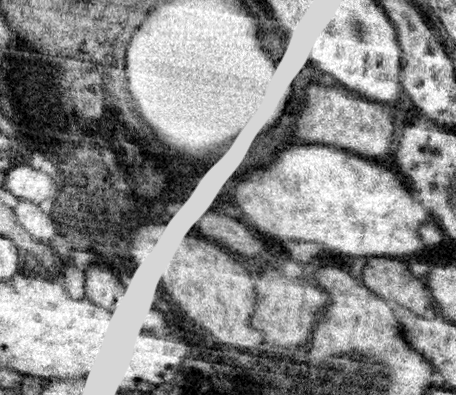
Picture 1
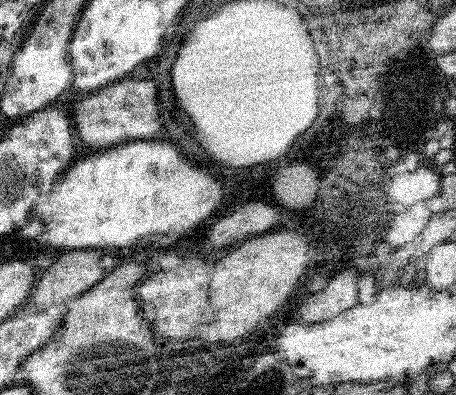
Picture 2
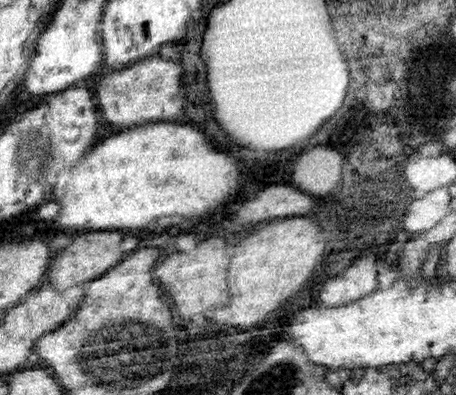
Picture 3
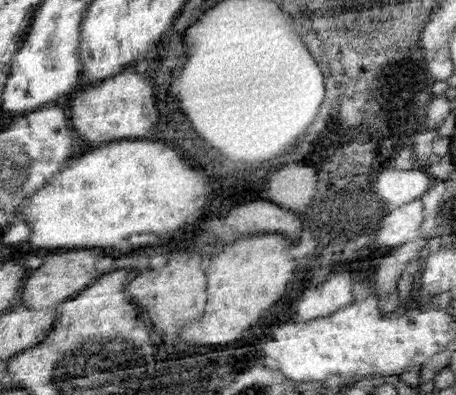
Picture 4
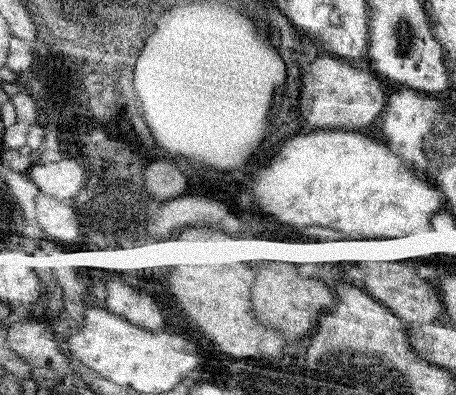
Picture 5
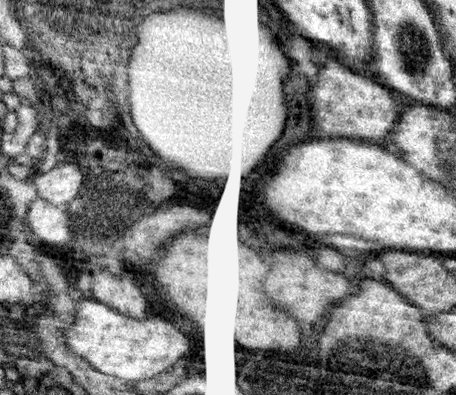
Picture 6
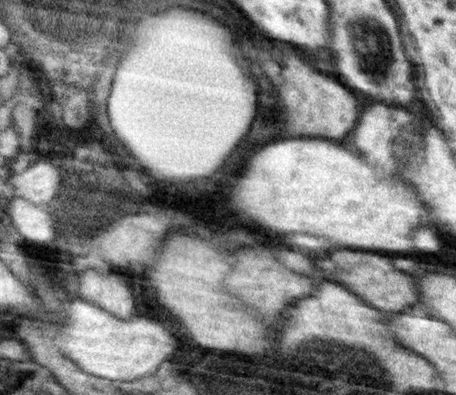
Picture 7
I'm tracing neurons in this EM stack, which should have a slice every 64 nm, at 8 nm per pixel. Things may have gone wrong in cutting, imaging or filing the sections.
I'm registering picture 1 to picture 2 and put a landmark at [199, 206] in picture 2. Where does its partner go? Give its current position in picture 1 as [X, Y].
[264, 211]

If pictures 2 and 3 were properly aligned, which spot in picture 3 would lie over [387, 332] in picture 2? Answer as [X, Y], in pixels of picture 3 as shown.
[408, 318]

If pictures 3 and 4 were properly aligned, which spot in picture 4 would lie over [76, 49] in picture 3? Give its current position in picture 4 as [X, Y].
[50, 69]

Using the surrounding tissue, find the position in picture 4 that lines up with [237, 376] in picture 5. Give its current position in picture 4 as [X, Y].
[219, 365]

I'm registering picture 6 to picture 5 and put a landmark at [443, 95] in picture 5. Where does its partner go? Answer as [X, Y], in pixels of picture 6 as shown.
[455, 113]

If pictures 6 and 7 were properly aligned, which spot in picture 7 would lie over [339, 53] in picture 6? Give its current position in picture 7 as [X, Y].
[300, 52]

